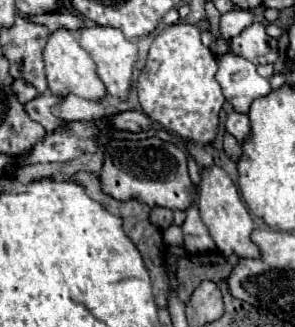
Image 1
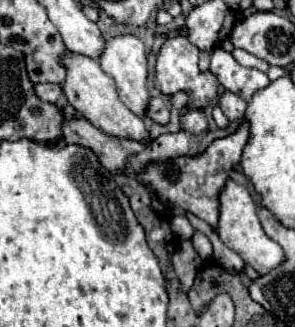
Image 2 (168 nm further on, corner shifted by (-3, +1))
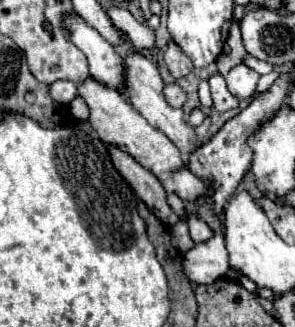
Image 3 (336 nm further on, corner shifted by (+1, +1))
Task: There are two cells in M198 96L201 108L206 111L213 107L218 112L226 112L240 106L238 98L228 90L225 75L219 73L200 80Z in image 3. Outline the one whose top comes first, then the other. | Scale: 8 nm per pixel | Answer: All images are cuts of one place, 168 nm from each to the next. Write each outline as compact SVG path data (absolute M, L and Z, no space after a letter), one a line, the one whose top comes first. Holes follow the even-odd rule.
M213 74L207 79L213 102L213 108L218 112L226 112L239 107L239 100L228 90L225 75Z
M207 79L200 80L198 84L198 96L201 103L201 108L208 111L211 107L213 107L212 97Z

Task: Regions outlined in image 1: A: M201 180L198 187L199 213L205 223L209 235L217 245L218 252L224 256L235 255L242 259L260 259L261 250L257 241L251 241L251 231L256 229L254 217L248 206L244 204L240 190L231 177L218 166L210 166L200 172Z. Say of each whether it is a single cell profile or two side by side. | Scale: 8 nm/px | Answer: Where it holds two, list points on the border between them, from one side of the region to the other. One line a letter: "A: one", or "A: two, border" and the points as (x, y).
A: one

